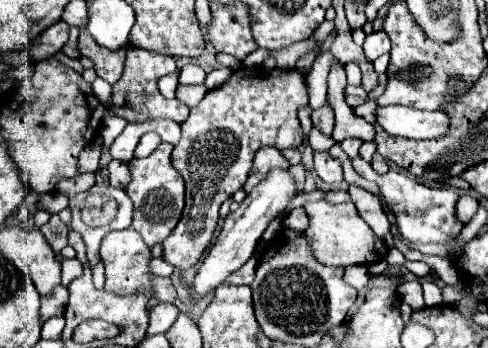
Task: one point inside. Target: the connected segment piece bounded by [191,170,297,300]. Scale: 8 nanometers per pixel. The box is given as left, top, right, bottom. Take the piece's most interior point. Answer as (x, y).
(242, 229)

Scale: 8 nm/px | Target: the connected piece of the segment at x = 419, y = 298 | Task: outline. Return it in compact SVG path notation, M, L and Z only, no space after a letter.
M418 281L403 282L397 288L397 293L401 301L410 305L413 311L420 310L425 306L422 286Z

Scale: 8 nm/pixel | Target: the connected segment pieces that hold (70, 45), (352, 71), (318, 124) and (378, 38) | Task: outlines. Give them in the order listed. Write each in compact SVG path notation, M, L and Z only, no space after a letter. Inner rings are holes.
M73 26L71 28L71 32L69 32L69 40L67 40L67 44L63 46L63 54L65 56L69 56L69 58L79 58L79 50L77 50L77 36L79 36L79 28L77 26Z
M349 62L345 66L345 72L347 72L347 82L353 84L353 86L361 86L361 70L355 62Z
M329 104L323 106L321 110L315 110L311 114L311 120L313 120L313 128L321 130L325 136L331 136L331 132L333 132L333 112L331 112Z
M377 30L373 34L369 34L365 38L365 44L363 44L363 50L365 50L365 56L367 60L375 60L379 58L381 54L389 52L391 50L391 44L389 44L389 36L385 36L385 30Z

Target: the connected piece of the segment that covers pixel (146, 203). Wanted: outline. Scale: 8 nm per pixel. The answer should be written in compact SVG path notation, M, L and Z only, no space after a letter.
M159 144L155 152L151 152L147 158L131 160L131 182L125 186L127 196L133 200L135 214L131 228L141 234L145 244L153 248L155 244L161 244L171 230L177 226L181 212L183 212L183 198L185 198L185 184L179 176L179 172L171 166L171 144Z

